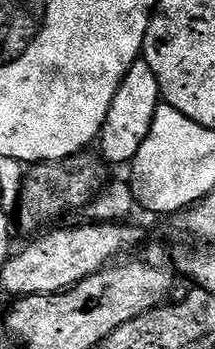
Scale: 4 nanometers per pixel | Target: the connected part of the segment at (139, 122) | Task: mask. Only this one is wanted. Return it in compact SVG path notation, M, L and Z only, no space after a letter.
M136 61L125 73L123 80L119 82L117 93L113 97L111 108L103 122L101 155L108 164L125 163L127 165L137 157L138 149L149 135L154 114L157 113L160 104L161 96L153 69L149 69L145 61Z

